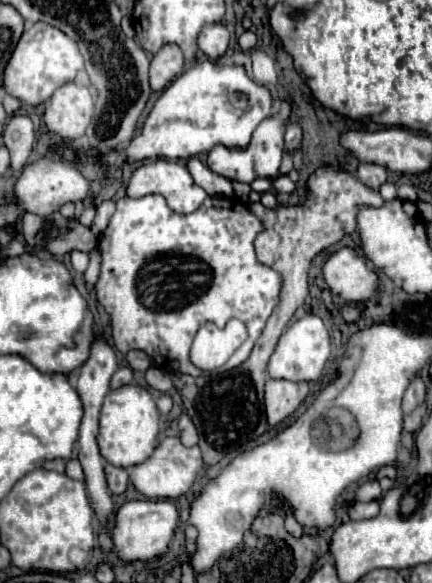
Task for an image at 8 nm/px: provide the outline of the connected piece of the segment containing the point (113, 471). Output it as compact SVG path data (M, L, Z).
M106 464L106 480L108 480L110 492L114 492L114 494L124 494L126 488L128 488L130 476L128 476L128 472L126 472L124 468Z

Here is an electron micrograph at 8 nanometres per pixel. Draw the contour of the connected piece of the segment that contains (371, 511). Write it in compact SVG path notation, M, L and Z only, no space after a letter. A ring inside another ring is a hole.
M376 500L372 502L354 502L350 508L350 518L352 520L364 520L364 518L374 518L380 510L380 504Z

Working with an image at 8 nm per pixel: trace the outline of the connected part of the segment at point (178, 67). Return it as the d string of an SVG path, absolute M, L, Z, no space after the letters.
M168 44L166 48L160 48L160 52L154 54L150 64L150 88L160 92L166 88L166 84L180 76L184 70L184 56L178 46Z

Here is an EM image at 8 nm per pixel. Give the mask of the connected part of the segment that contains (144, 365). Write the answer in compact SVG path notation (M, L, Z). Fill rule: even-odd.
M130 350L130 352L126 354L126 358L128 358L128 364L130 364L134 370L148 370L148 368L152 366L152 360L150 360L144 352L140 352L140 350Z

